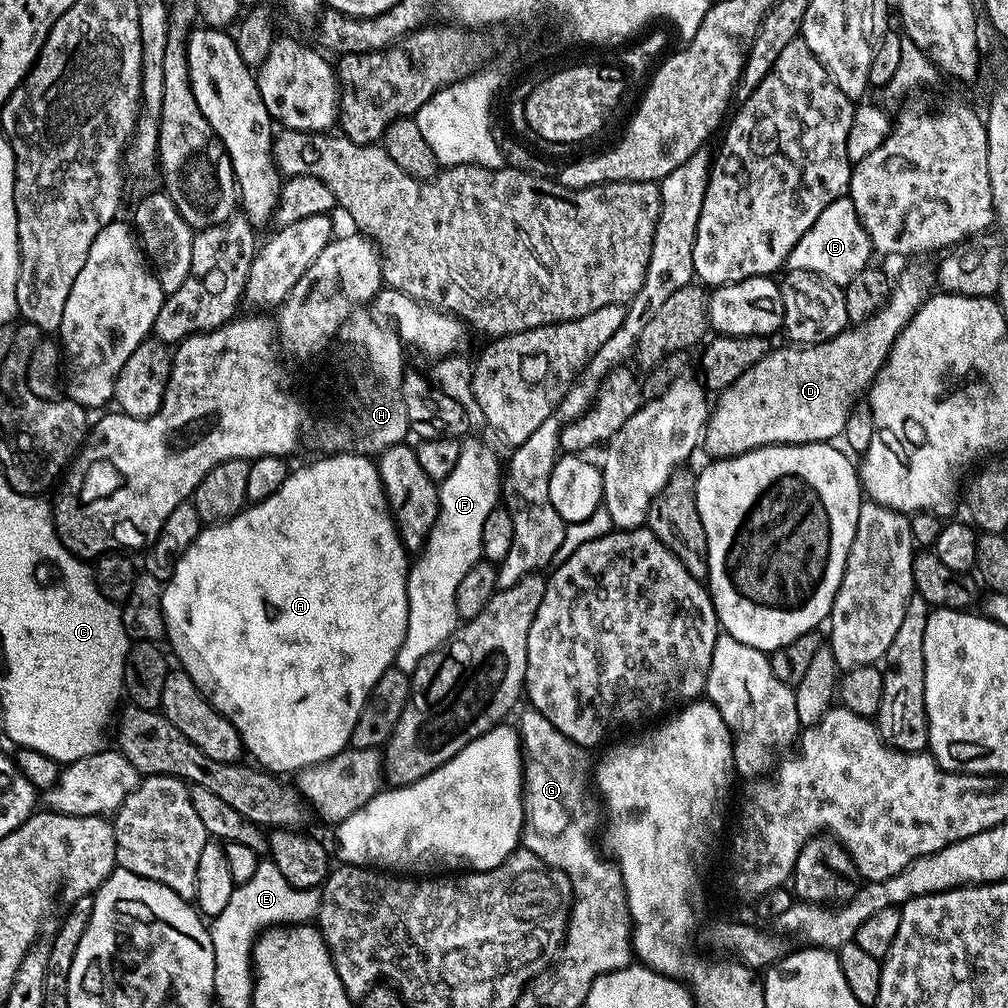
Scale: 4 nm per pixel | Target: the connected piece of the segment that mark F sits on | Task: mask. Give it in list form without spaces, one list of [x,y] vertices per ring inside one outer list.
[[[465,443],[450,478],[439,481],[440,509],[428,540],[408,569],[408,625],[396,655],[395,667],[412,673],[438,646],[442,646],[458,627],[454,594],[466,570],[481,559],[482,525],[490,510],[498,507],[502,496],[502,464],[488,448]]]

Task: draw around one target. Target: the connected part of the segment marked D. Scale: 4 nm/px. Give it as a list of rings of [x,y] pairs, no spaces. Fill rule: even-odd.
[[[908,264],[901,270],[897,280],[895,277],[888,301],[864,323],[840,332],[833,340],[821,344],[787,346],[777,352],[776,349],[769,351],[762,362],[754,362],[754,366],[750,366],[742,378],[723,389],[717,395],[720,396],[717,400],[715,397],[714,407],[704,426],[703,451],[708,451],[712,458],[727,458],[741,456],[755,448],[765,448],[768,444],[823,444],[835,441],[844,431],[850,410],[863,397],[860,395],[873,387],[877,374],[892,355],[894,342],[933,291],[932,284],[934,288],[933,269],[931,272],[924,264]]]

